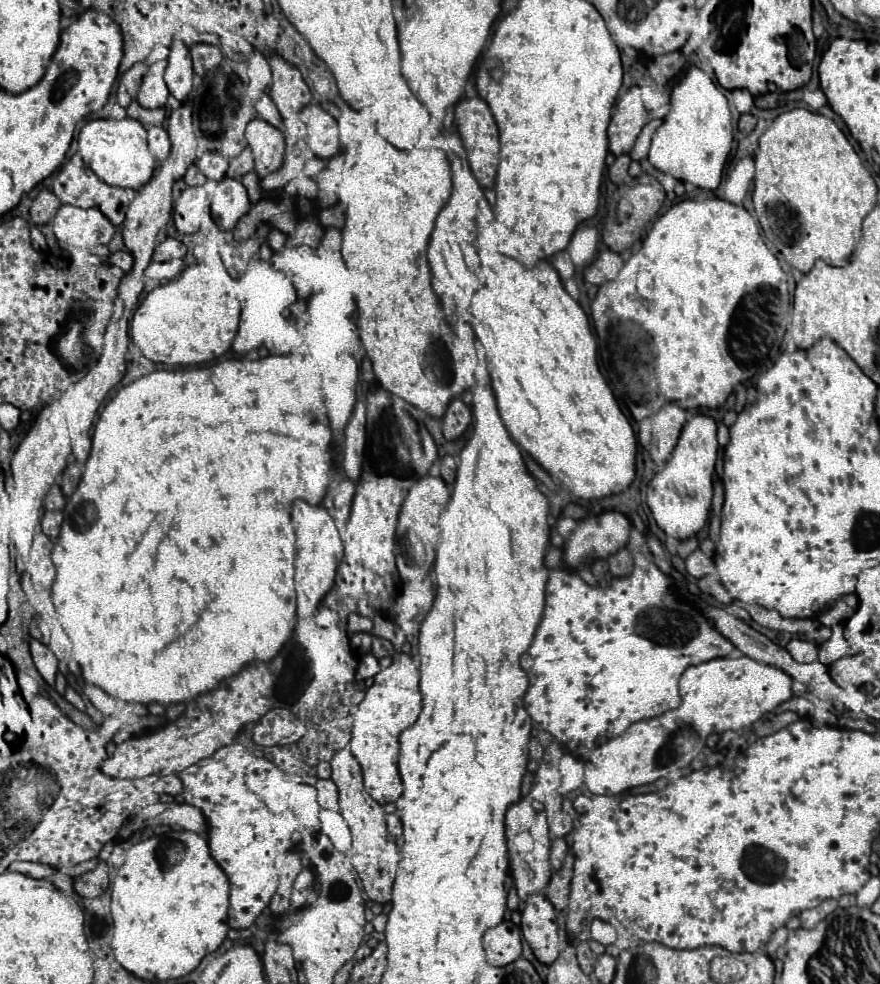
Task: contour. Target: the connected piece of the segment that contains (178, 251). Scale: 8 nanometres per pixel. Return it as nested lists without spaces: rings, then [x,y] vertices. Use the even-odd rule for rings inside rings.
[[[169,236],[157,246],[157,250],[153,254],[153,260],[155,262],[167,262],[171,258],[185,258],[185,254],[187,254],[187,246]]]

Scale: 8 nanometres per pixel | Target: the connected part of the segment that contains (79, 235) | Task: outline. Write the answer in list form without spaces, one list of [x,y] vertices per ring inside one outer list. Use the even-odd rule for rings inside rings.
[[[63,204],[51,220],[51,230],[59,242],[75,248],[95,248],[109,244],[115,226],[99,212],[99,208],[77,208]]]

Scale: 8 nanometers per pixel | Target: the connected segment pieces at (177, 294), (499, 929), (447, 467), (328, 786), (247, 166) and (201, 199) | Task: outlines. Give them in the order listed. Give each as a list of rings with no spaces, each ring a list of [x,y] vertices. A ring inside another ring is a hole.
[[[203,264],[187,266],[177,280],[153,288],[137,306],[131,318],[131,339],[149,360],[166,367],[189,367],[223,356],[237,334],[239,326],[239,302],[233,296],[233,278],[229,274],[219,274]]]
[[[501,922],[485,932],[483,948],[491,966],[507,966],[521,956],[521,930],[513,922]]]
[[[445,456],[441,460],[441,478],[447,484],[453,484],[453,480],[455,480],[455,458],[453,456]]]
[[[317,780],[315,788],[317,788],[317,802],[323,808],[339,810],[339,804],[337,804],[337,786],[335,786],[333,780]]]
[[[245,148],[239,156],[235,156],[233,160],[229,160],[229,170],[227,170],[227,178],[241,178],[243,174],[253,170],[253,156],[251,150]]]
[[[193,186],[183,190],[173,210],[173,220],[177,230],[183,234],[197,232],[201,224],[201,214],[207,210],[209,210],[209,198],[203,186]]]

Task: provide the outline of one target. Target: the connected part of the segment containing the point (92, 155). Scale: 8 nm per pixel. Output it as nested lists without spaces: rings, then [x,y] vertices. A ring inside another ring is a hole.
[[[99,118],[87,122],[79,132],[79,154],[83,156],[85,164],[107,184],[119,188],[139,190],[145,186],[153,172],[155,172],[155,158],[147,150],[147,132],[145,126],[133,118]]]

